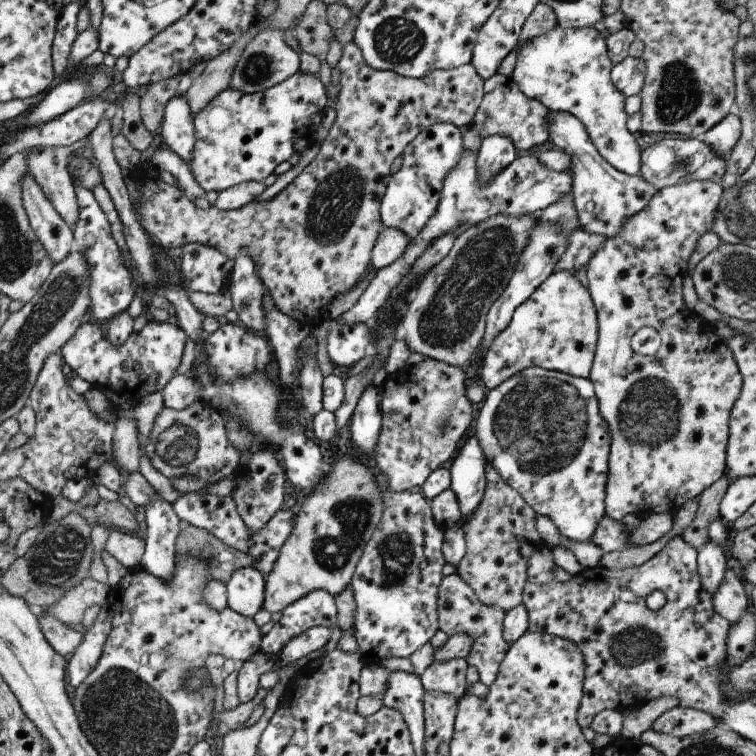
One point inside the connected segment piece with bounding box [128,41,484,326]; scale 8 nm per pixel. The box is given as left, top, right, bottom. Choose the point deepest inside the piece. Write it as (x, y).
(312, 241)

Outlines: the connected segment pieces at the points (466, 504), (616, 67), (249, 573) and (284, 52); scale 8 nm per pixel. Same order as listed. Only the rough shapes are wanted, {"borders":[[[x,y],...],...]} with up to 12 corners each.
{"borders":[[[474,434],[449,466],[461,521],[481,502],[487,463]],[[627,55],[614,64],[611,84],[624,97],[641,92],[642,57]],[[237,568],[225,583],[226,606],[245,617],[261,609],[264,575]],[[281,30],[243,48],[228,87],[262,92],[297,73]]]}

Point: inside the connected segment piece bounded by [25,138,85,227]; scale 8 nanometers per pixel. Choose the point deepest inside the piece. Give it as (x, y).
(48, 166)

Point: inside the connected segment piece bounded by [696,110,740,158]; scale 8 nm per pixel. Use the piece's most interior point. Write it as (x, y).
(721, 138)

